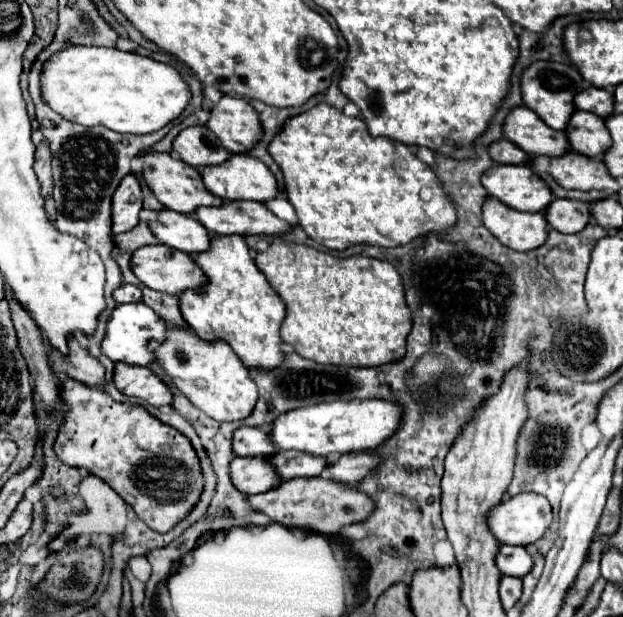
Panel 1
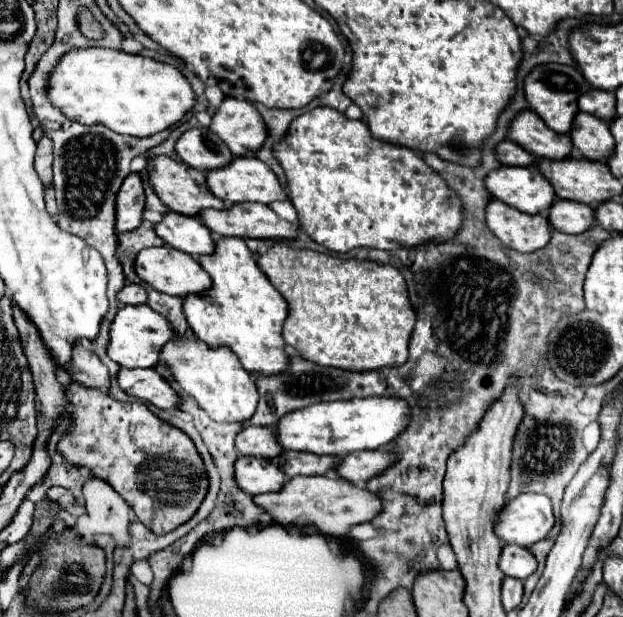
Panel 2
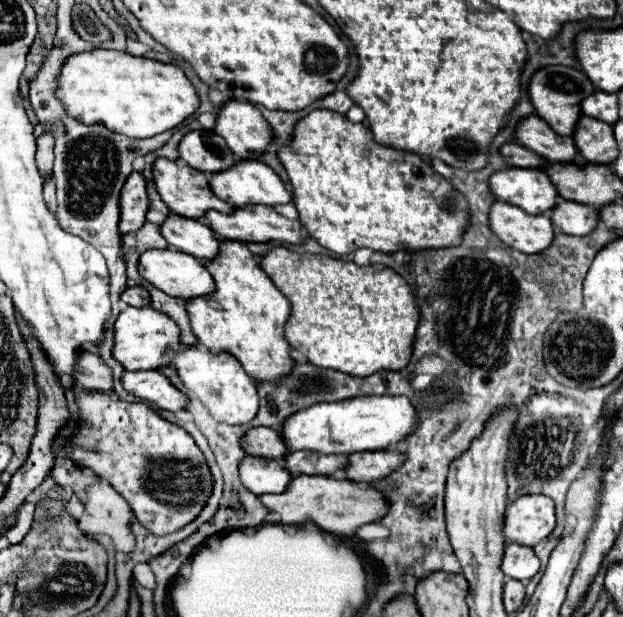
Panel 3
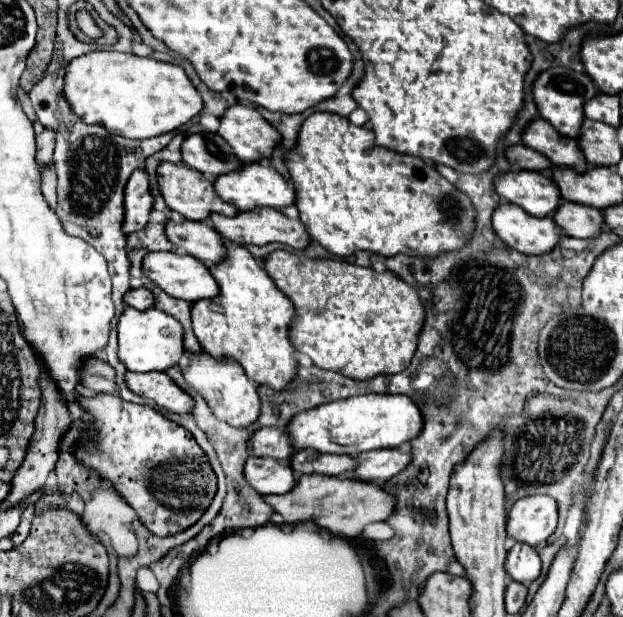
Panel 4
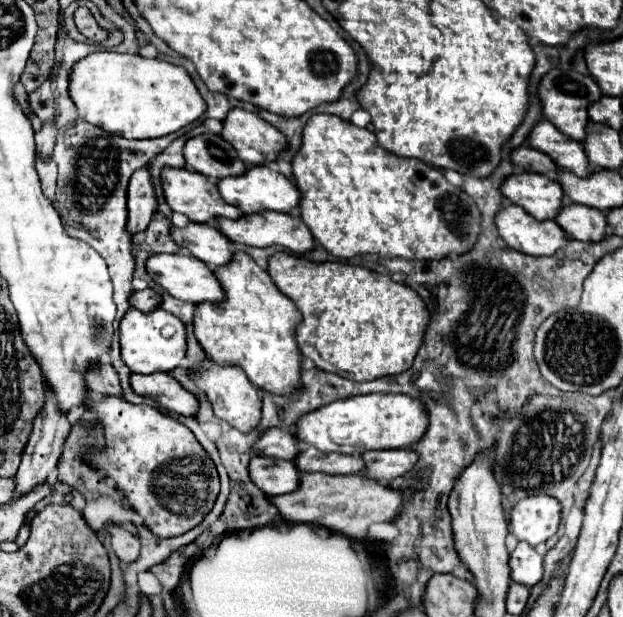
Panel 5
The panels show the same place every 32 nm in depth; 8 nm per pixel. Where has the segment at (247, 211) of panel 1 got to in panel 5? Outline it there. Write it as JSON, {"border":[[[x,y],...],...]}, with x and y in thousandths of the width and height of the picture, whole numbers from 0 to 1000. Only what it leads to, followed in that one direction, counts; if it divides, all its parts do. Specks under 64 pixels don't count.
{"border":[[[411,344],[411,350],[392,347],[385,357],[347,353],[343,360],[347,360],[347,370],[376,395],[417,399],[417,402],[449,395],[449,399],[459,399],[478,412],[488,412],[488,408],[501,405],[501,399],[504,399],[504,386],[501,386],[494,366],[482,353],[469,353],[469,350],[453,347],[453,344]]]}

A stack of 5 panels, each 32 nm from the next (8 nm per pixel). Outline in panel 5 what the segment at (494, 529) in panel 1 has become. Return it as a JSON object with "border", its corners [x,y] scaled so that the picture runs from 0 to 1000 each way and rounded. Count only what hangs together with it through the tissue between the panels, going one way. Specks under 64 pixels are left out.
{"border":[[[864,801],[835,810],[819,830],[819,862],[851,885],[876,878],[892,865],[899,849],[899,814],[886,804]]]}

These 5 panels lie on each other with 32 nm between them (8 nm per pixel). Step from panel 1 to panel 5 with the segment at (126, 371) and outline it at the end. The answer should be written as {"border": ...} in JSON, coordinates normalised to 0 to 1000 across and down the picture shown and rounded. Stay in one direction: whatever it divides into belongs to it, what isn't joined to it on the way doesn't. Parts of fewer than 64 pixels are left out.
{"border":[[[209,606],[209,626],[218,639],[247,645],[260,661],[292,674],[311,674],[318,665],[318,648],[311,639],[295,632],[273,606]]]}

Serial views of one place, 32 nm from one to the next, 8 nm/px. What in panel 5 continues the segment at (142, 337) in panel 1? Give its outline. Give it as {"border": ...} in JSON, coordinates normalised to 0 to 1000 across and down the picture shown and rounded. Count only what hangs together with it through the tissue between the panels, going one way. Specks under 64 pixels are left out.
{"border":[[[209,499],[193,519],[193,577],[212,603],[270,603],[289,593],[292,580],[299,577],[295,525],[260,499],[250,499],[244,506],[225,506],[218,499]]]}

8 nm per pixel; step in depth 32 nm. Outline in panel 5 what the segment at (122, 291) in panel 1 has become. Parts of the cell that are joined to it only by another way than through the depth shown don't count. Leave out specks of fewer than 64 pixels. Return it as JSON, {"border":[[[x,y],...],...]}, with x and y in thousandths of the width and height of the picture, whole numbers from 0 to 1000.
{"border":[[[241,467],[218,470],[212,476],[212,483],[209,483],[209,493],[215,499],[222,499],[225,506],[241,506],[241,502],[247,502],[257,493],[257,480],[247,470],[241,470]]]}

